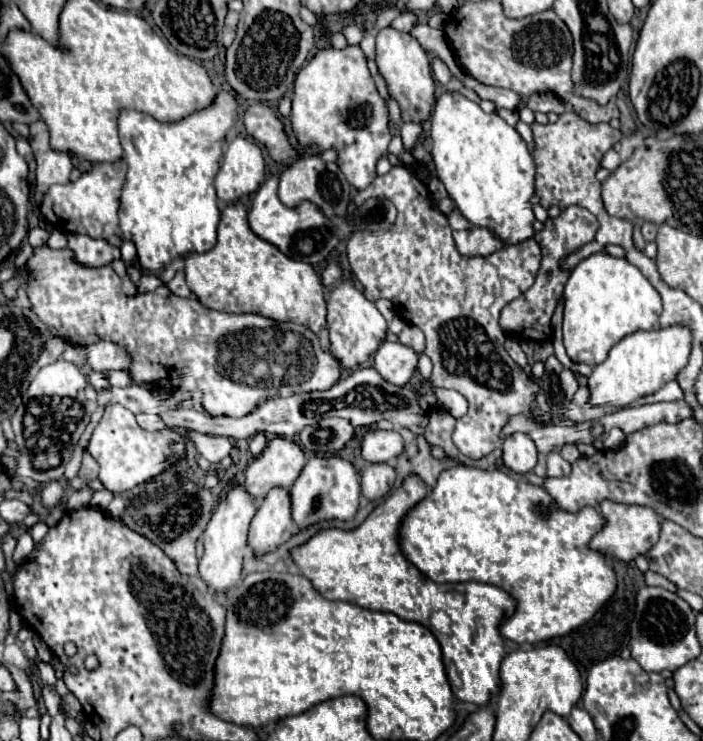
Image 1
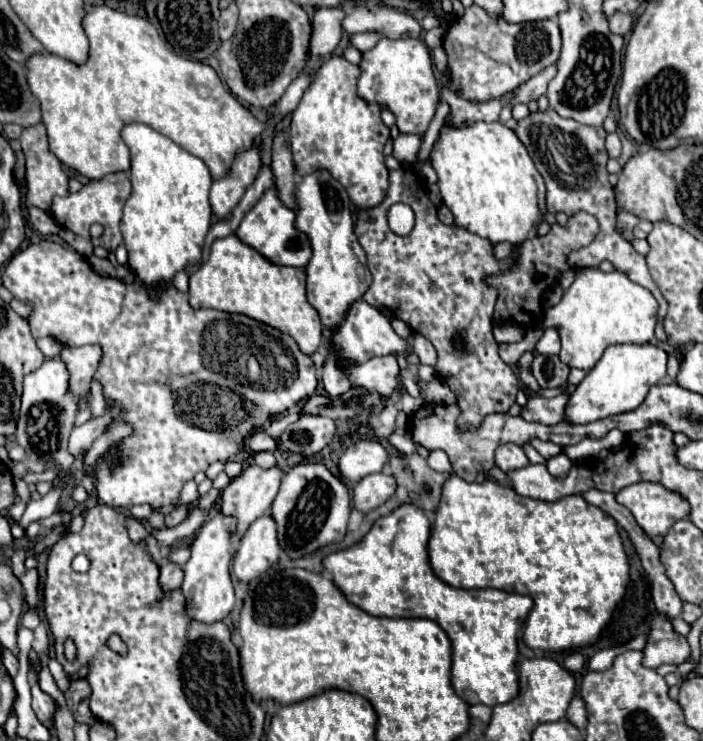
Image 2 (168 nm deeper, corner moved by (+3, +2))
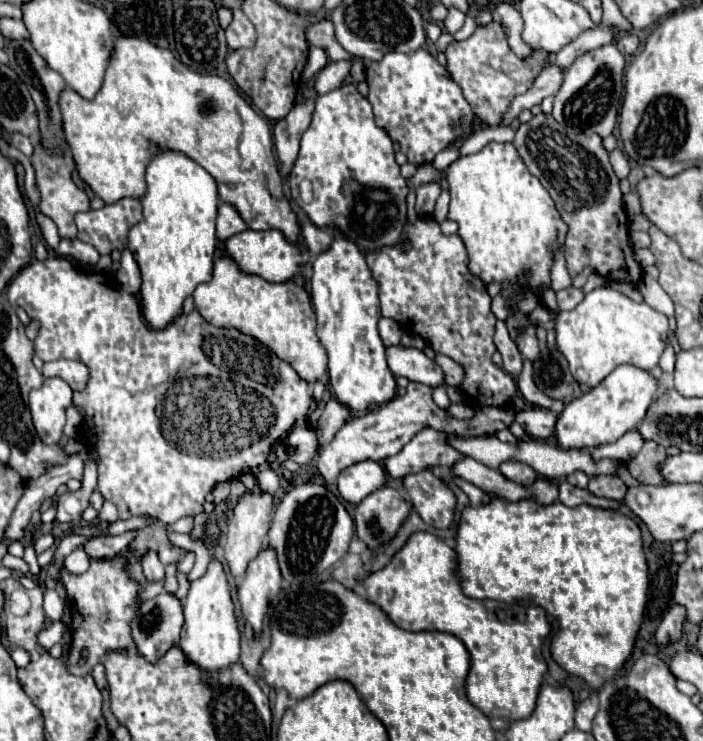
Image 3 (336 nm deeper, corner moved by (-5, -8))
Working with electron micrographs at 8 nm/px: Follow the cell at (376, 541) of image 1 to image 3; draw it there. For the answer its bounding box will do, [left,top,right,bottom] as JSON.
[366,533,552,721]

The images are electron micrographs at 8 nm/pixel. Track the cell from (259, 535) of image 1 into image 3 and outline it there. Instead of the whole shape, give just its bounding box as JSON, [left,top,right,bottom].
[238,549,282,635]

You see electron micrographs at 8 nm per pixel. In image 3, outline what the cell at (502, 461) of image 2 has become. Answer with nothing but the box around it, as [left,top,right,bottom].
[500,463,538,487]

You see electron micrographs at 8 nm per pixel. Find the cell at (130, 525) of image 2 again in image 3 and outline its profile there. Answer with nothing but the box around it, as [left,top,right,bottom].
[142,551,164,581]

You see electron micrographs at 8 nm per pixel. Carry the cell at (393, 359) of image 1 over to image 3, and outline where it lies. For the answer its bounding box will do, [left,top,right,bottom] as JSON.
[312,231,396,411]

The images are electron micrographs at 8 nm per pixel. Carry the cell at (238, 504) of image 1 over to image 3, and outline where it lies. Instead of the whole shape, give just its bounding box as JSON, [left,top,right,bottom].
[178,559,240,673]

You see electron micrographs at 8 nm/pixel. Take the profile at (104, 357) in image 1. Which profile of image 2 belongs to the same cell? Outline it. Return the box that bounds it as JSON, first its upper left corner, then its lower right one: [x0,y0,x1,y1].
[60,345,102,401]

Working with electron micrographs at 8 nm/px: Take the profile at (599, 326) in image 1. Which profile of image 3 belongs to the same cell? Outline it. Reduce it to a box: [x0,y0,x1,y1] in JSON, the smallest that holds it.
[556,287,668,389]

